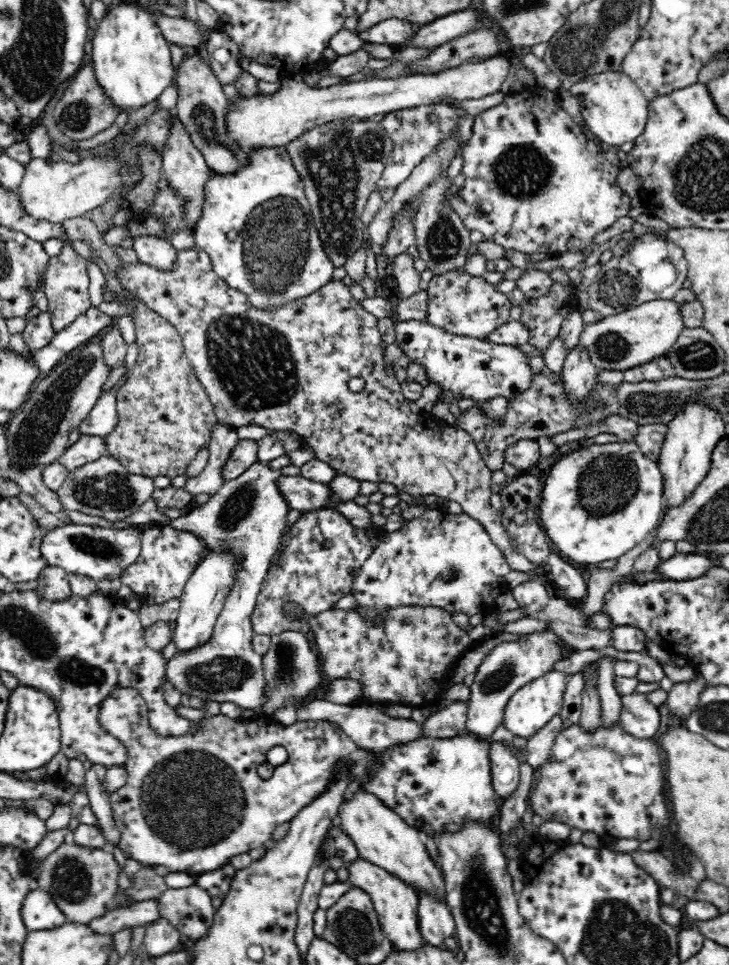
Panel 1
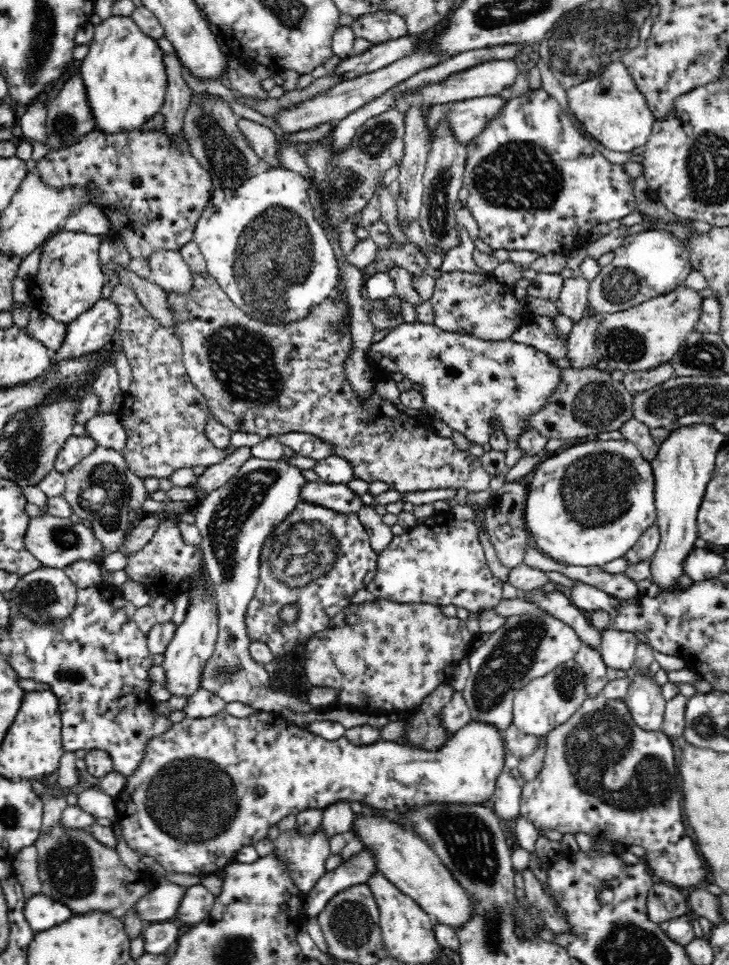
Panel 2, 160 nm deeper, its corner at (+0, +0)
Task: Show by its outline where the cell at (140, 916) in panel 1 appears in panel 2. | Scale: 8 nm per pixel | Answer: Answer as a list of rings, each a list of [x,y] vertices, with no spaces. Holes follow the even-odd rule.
[[[163,882],[142,897],[135,904],[142,921],[152,922],[169,921],[177,916],[180,901],[188,887],[176,883]]]

